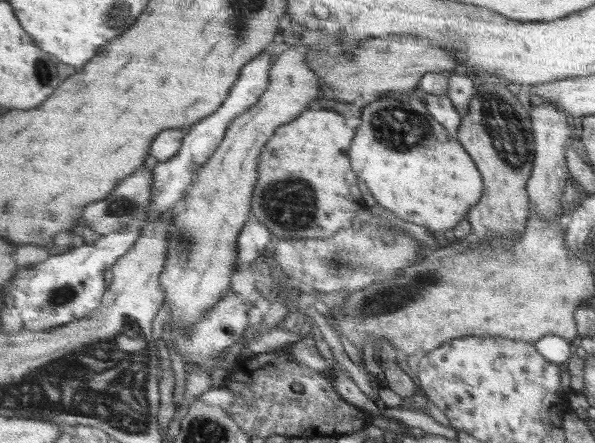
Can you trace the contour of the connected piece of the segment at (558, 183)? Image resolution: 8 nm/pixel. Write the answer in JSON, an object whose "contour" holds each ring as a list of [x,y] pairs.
{"contour":[[[544,98],[537,102],[538,107],[535,107],[532,112],[532,126],[536,143],[535,166],[532,169],[531,180],[527,184],[527,191],[531,213],[540,214],[542,218],[554,218],[562,212],[561,199],[570,178],[565,151],[572,136],[567,123],[567,112],[559,109],[554,102],[549,102]]]}

